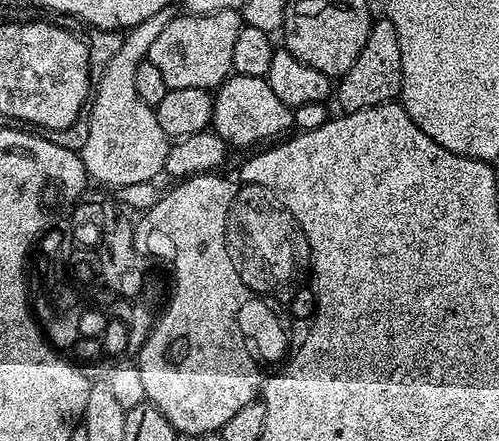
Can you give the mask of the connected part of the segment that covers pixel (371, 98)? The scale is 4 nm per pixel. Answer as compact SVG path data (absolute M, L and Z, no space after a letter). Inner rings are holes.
M377 18L367 34L367 42L363 42L363 50L359 50L359 58L355 58L355 62L351 62L351 70L344 72L336 81L335 100L337 96L338 102L341 103L340 111L348 114L396 101L400 94L399 38L395 34L395 26L391 26L389 20Z

